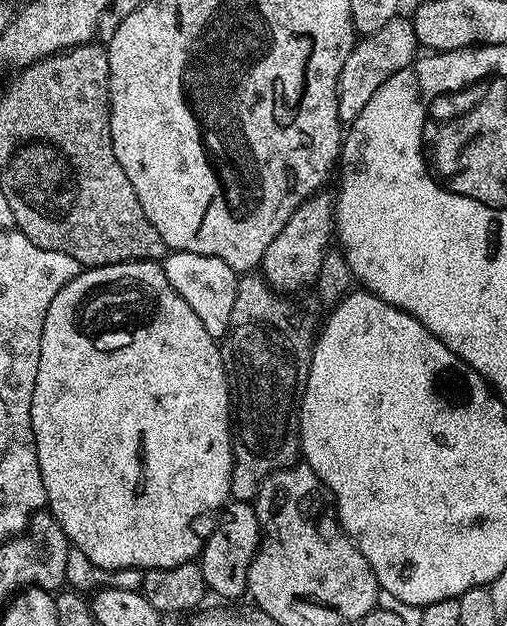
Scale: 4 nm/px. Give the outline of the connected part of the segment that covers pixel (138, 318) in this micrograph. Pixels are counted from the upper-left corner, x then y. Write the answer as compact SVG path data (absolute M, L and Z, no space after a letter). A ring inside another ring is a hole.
M120 262L110 266L90 266L82 269L81 273L75 275L68 284L61 287L61 290L51 300L51 308L47 308L47 320L43 324L43 336L41 337L41 347L39 348L39 370L35 376L35 392L31 396L31 428L33 429L33 439L35 448L39 456L39 472L43 476L43 488L45 489L45 500L48 513L63 528L63 532L69 537L70 543L76 549L82 550L95 564L108 570L122 570L123 568L135 568L136 570L154 570L154 568L169 568L179 564L187 564L194 561L200 555L203 545L202 535L197 535L197 530L193 527L193 521L200 514L205 514L208 510L220 511L222 507L230 501L229 481L233 475L233 439L231 437L231 387L229 376L225 373L225 361L221 359L221 346L218 339L212 338L203 328L203 323L199 321L199 316L191 312L191 307L187 305L187 300L171 288L167 280L164 269L157 262Z

